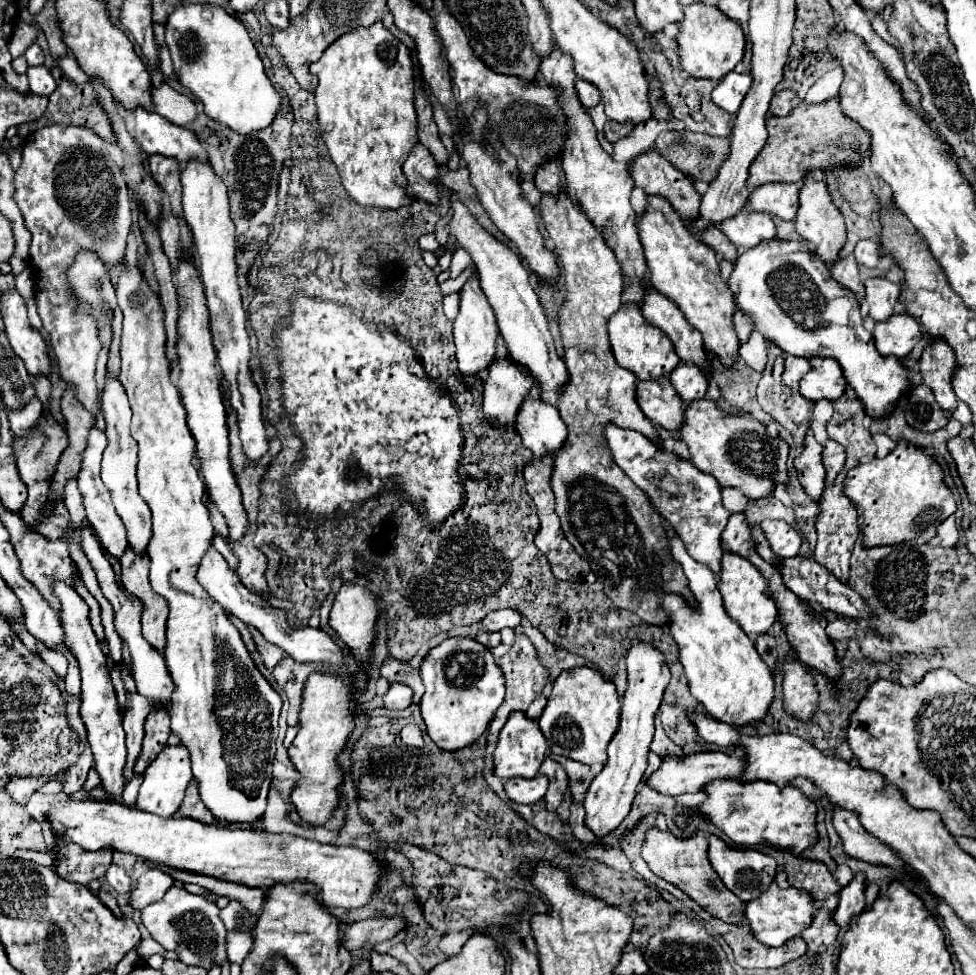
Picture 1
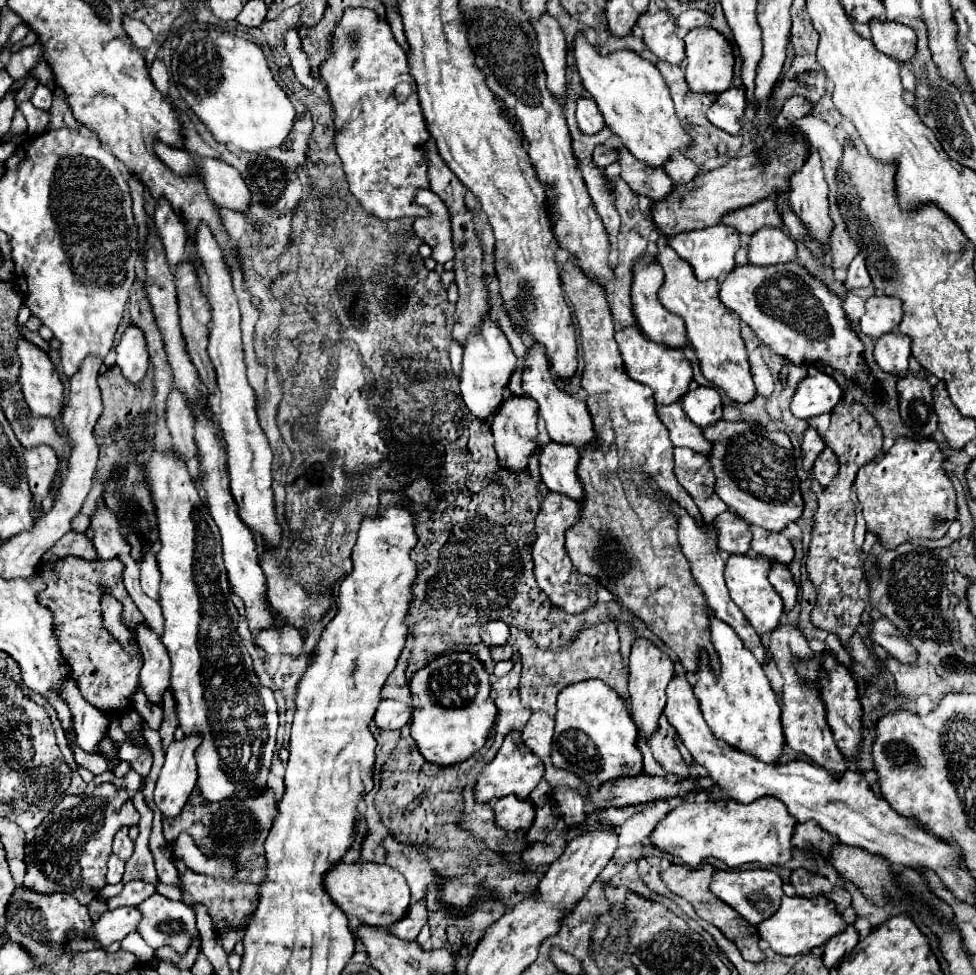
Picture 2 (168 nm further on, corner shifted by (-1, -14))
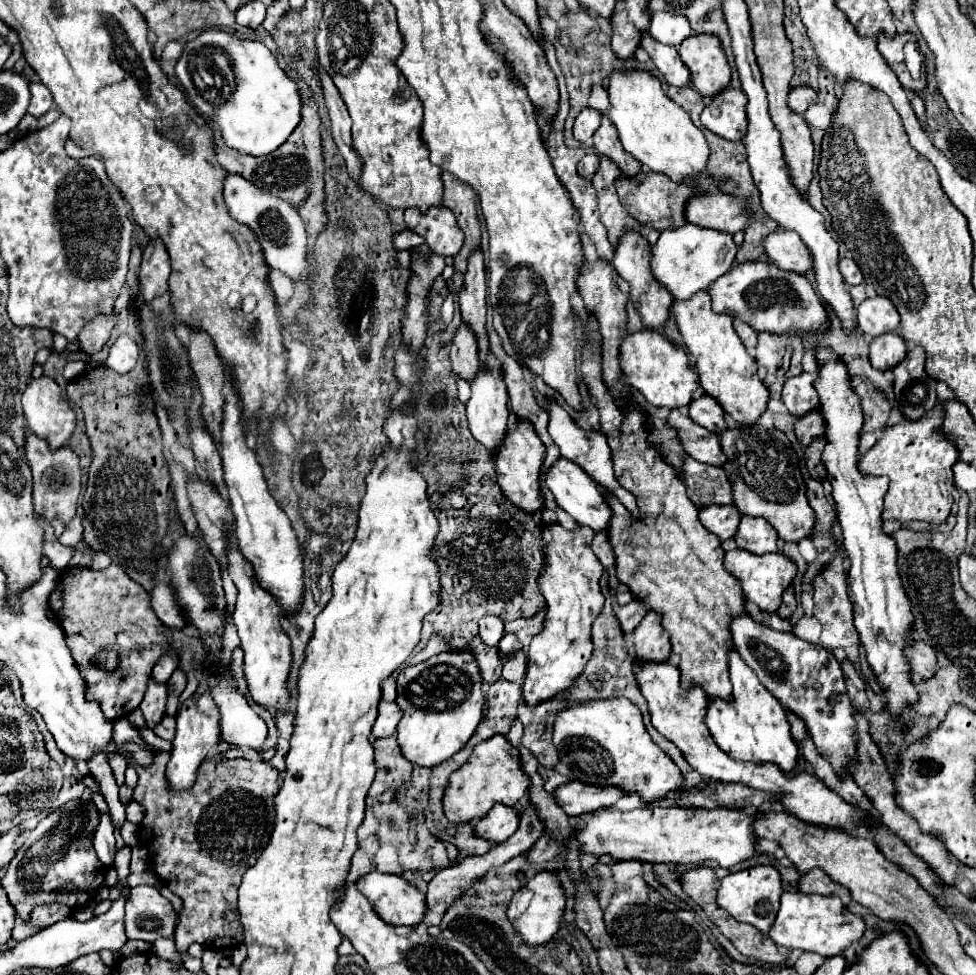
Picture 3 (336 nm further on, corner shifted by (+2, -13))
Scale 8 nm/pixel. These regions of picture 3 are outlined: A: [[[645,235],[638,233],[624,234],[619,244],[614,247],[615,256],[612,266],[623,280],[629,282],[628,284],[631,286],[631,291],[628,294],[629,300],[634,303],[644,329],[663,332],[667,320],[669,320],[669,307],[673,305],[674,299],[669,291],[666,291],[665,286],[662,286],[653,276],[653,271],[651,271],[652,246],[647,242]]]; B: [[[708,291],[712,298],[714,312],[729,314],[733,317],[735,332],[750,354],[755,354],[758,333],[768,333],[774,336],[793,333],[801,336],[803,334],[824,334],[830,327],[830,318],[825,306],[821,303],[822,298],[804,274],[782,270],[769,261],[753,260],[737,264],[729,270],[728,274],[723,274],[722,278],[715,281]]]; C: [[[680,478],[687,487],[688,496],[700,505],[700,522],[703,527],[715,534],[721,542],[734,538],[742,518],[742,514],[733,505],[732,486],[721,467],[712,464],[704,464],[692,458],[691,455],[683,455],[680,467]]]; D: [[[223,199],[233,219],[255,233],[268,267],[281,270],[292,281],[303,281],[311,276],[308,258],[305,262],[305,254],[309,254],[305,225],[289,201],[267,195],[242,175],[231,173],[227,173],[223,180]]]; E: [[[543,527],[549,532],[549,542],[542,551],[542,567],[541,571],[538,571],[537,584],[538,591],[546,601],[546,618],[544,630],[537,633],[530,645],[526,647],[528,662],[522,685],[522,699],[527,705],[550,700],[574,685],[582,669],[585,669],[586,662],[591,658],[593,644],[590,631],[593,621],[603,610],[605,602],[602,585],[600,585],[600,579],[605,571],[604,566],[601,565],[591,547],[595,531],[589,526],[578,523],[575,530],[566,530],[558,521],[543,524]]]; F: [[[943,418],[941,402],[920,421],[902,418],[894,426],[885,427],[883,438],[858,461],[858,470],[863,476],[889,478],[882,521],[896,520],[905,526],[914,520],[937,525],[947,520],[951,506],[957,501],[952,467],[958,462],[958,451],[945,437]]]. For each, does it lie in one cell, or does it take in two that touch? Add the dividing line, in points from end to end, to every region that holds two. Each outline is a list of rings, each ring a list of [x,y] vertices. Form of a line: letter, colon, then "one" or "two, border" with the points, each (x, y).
A: one
B: two, border (734, 319), (737, 318), (745, 321), (758, 332)
C: two, border (732, 505), (711, 504), (700, 506)
D: one
E: one
F: one

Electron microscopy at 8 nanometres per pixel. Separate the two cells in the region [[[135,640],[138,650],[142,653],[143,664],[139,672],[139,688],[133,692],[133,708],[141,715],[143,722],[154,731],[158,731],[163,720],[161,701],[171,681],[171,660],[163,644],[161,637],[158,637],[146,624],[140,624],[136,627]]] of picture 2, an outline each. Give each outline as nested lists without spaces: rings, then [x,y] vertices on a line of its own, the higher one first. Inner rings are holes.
[[[146,624],[136,627],[135,640],[143,656],[139,688],[142,688],[150,703],[161,704],[171,681],[171,660],[166,646],[162,638]]]
[[[137,688],[132,696],[133,708],[141,715],[143,722],[154,731],[158,731],[163,720],[161,704],[150,703],[142,688]]]

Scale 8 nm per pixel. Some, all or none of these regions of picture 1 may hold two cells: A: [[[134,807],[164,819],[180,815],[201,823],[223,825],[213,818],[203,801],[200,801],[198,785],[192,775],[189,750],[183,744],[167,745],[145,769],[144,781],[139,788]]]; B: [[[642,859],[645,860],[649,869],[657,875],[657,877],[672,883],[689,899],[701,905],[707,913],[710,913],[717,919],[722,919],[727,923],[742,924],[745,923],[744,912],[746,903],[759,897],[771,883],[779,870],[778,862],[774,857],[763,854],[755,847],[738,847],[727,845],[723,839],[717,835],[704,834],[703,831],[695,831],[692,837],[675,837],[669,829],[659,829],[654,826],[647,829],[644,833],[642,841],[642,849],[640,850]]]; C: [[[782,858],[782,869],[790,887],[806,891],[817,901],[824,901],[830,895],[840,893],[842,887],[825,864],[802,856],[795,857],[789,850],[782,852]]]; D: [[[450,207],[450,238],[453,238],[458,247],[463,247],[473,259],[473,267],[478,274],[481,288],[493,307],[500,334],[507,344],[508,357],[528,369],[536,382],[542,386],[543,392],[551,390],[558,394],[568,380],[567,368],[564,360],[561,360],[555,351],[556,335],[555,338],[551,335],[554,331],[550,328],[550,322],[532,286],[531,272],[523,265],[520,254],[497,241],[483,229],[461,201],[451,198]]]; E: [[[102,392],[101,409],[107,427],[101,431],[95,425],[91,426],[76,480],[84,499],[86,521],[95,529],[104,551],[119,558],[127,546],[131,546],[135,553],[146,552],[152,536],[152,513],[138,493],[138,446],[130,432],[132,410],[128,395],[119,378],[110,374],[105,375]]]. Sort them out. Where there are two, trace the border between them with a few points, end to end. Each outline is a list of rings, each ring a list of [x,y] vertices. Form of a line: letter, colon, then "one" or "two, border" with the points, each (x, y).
A: two, border (192, 777), (185, 788), (184, 796), (177, 809), (178, 814)
B: two, border (706, 834), (707, 858), (712, 868), (722, 882), (745, 904)
C: one
D: one
E: two, border (104, 431), (107, 443), (99, 463), (99, 476), (124, 526), (129, 545)

